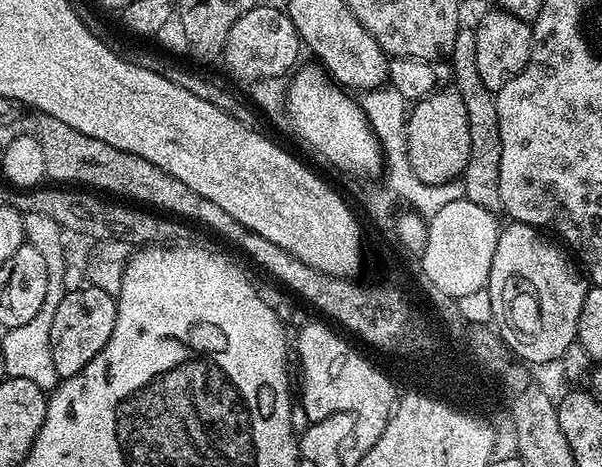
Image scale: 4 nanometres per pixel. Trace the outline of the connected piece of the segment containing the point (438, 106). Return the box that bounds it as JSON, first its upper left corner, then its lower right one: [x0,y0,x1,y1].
[406,87,468,185]

